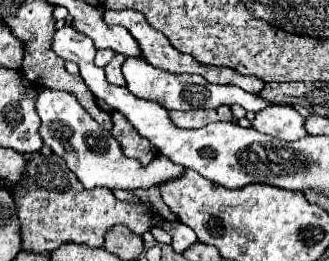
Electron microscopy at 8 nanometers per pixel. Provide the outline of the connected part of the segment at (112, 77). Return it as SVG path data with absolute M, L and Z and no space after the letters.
M116 54L116 56L106 64L104 72L106 72L106 78L108 78L108 82L110 82L110 84L124 86L124 76L122 76L122 70L120 70L122 60L124 60L124 56L118 56L118 54Z

